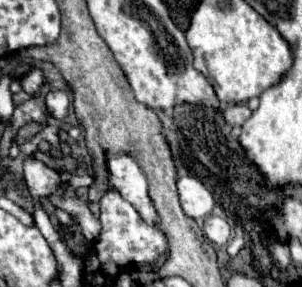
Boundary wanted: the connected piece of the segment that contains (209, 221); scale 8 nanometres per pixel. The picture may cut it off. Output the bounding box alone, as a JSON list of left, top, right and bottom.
[202,215,232,245]

